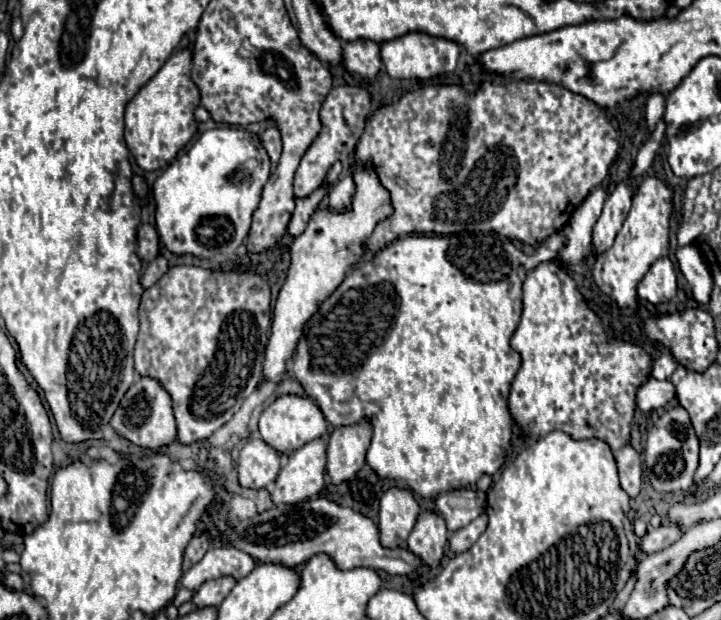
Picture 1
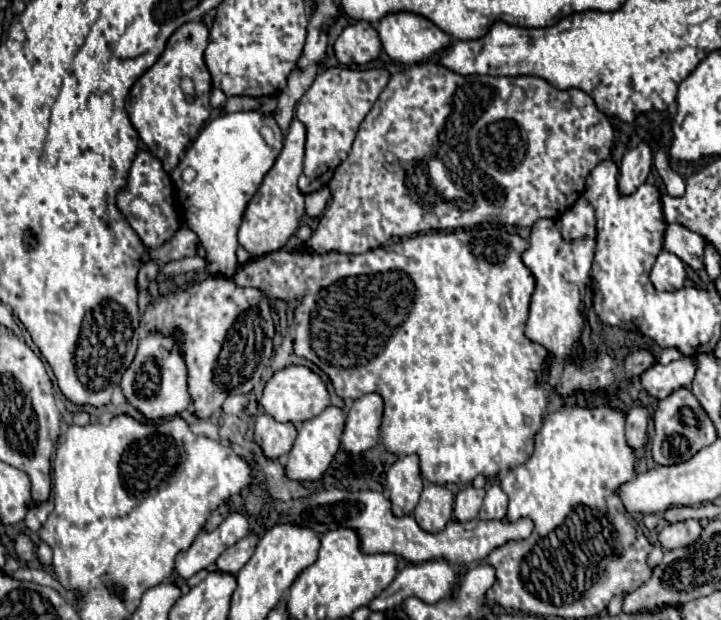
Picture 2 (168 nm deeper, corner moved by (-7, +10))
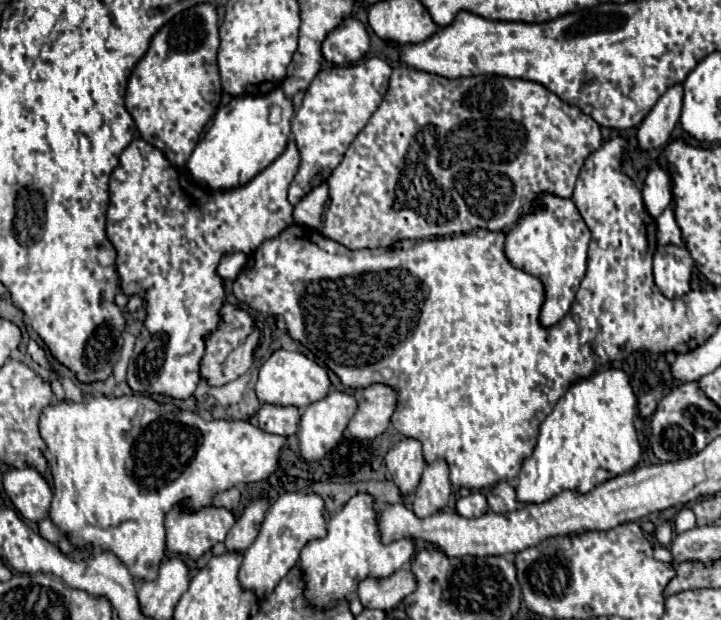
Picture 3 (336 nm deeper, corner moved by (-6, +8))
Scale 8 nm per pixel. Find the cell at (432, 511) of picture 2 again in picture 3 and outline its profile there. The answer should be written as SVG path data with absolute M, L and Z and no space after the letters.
M444 460L426 464L422 480L414 494L414 514L418 518L436 514L448 504L450 492L452 484L448 480L448 464Z

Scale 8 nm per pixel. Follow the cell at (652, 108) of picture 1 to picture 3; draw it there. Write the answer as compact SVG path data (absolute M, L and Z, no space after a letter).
M672 204L656 218L656 234L658 234L658 244L684 246L680 228L678 228L676 218L674 218L674 206Z

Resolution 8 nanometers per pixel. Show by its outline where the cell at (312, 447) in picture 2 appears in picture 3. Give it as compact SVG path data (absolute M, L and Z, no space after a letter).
M332 390L322 400L314 402L314 404L308 404L304 408L304 414L302 414L302 420L300 420L300 426L298 426L300 456L304 460L324 458L338 444L338 440L342 438L342 434L344 434L344 430L348 426L348 420L354 416L356 408L358 408L356 398L352 394L348 394L348 392L342 392L342 390Z

